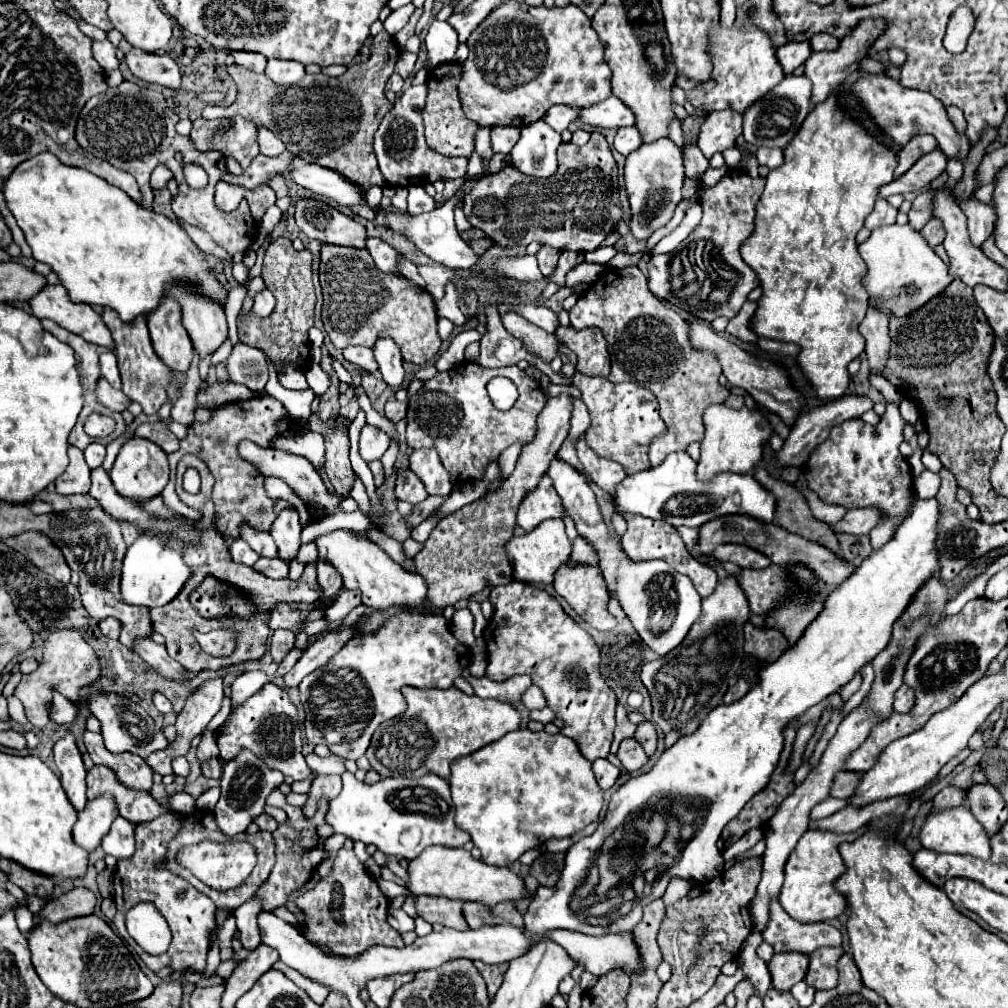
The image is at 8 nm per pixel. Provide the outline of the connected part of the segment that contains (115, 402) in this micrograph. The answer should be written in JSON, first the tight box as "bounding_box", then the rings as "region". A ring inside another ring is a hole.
{"bounding_box":[95,380,129,412],"region":[[[99,380],[99,384],[97,384],[97,390],[95,390],[95,394],[97,394],[97,400],[105,406],[105,408],[109,408],[109,410],[113,410],[113,412],[123,412],[125,408],[127,408],[127,404],[129,404],[129,398],[121,392],[121,390],[115,390],[107,380]]]}

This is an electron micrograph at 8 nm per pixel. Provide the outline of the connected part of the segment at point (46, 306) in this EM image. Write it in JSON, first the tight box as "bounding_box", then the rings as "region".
{"bounding_box":[29,286,115,350],"region":[[[45,286],[29,300],[29,304],[33,308],[33,316],[49,318],[91,344],[115,350],[111,330],[103,324],[101,316],[89,304],[75,304],[73,300],[67,300],[67,290],[63,286]]]}

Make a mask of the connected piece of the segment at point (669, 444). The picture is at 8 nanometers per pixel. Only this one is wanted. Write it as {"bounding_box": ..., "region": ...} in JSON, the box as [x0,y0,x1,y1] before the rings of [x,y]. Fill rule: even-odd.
{"bounding_box":[569,266,729,468],"region":[[[639,266],[605,270],[603,276],[597,282],[593,282],[585,294],[579,296],[577,304],[569,310],[569,316],[571,316],[571,324],[575,324],[575,328],[579,330],[587,326],[597,326],[603,330],[609,344],[609,354],[611,354],[611,374],[607,376],[611,382],[643,384],[647,390],[655,394],[659,402],[659,412],[667,424],[667,434],[661,438],[655,438],[649,448],[649,460],[653,468],[659,466],[667,458],[667,454],[685,450],[695,440],[697,442],[703,440],[701,416],[705,408],[709,408],[711,404],[721,404],[729,396],[729,388],[719,384],[721,366],[713,356],[699,354],[691,348],[689,336],[687,336],[687,330],[689,330],[687,322],[671,306],[667,306],[665,300],[655,298],[655,294],[647,286],[647,276],[641,272]]]}

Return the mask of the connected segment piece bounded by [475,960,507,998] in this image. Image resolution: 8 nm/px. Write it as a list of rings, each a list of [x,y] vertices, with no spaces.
[[[475,960],[475,966],[477,970],[481,972],[481,976],[485,978],[487,982],[487,990],[489,990],[489,996],[493,998],[493,994],[497,992],[497,988],[501,986],[501,980],[503,980],[503,972],[507,970],[507,964],[483,964],[481,960]]]

